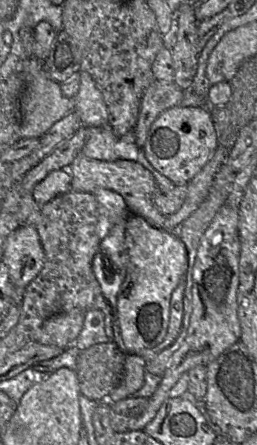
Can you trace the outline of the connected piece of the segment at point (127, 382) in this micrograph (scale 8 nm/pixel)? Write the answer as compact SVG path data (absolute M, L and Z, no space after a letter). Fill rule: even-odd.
M126 354L123 377L107 400L114 404L135 394L143 386L145 373L144 359L137 355Z

